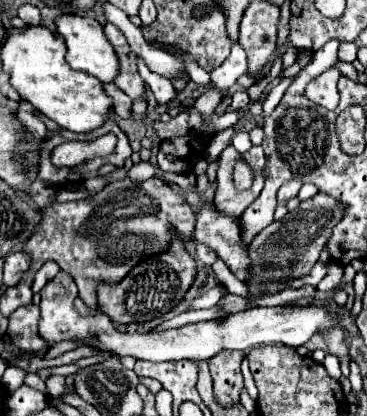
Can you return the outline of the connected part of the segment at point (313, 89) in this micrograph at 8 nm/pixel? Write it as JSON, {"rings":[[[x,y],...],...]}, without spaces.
{"rings":[[[332,68],[328,72],[324,72],[322,76],[318,76],[316,80],[312,80],[306,88],[306,96],[318,104],[324,106],[326,110],[336,110],[338,106],[338,80],[340,80],[342,72],[338,68]]]}

